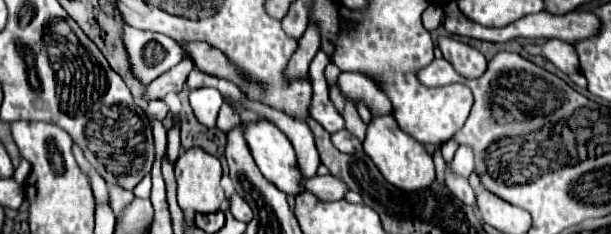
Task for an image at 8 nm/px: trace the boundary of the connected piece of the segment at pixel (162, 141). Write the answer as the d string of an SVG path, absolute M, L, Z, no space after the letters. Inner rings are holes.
M152 121L152 129L154 129L154 143L156 143L156 155L162 155L162 151L166 151L166 129L160 121Z

